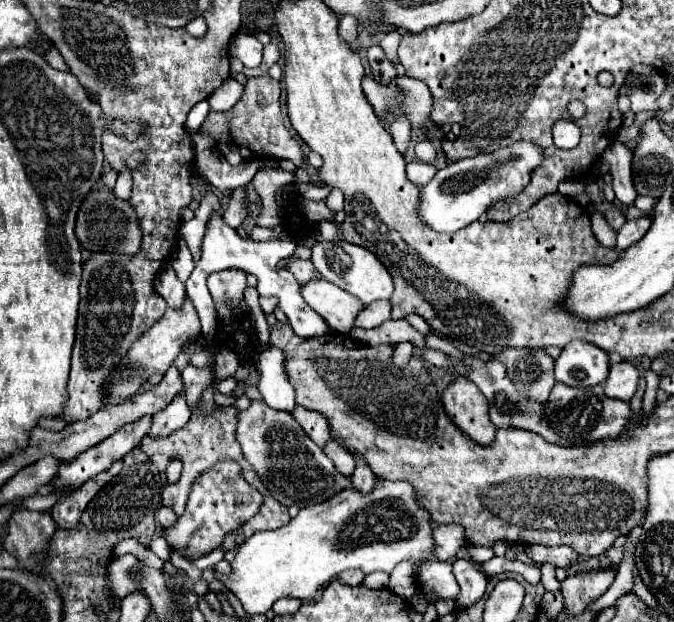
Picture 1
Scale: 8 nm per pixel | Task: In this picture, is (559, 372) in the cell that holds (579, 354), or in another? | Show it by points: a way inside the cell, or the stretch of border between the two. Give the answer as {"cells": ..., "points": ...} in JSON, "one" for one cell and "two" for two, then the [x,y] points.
{"cells":"one","points":[[568,360]]}

